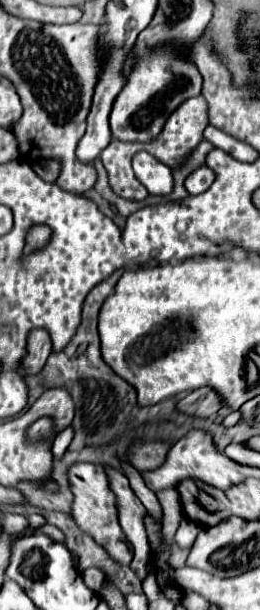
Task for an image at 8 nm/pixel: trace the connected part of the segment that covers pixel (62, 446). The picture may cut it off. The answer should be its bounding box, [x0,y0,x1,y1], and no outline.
[52,426,74,458]

